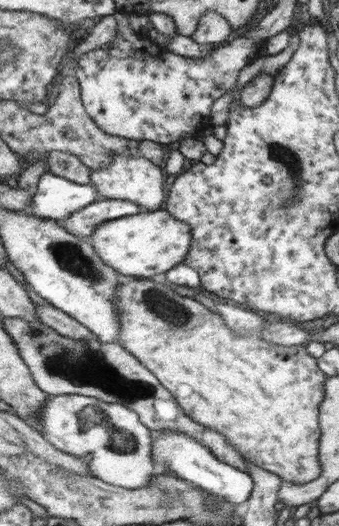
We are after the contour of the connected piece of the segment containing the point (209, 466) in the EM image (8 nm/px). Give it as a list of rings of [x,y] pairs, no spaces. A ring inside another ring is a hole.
[[[156,430],[152,457],[153,462],[158,463],[168,473],[182,478],[195,487],[200,487],[211,495],[225,497],[230,503],[236,503],[242,507],[245,506],[254,487],[250,474],[218,460],[205,444],[194,439],[193,436],[186,435],[184,431]]]

